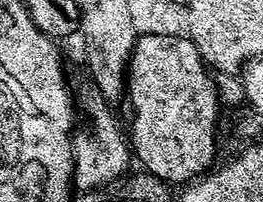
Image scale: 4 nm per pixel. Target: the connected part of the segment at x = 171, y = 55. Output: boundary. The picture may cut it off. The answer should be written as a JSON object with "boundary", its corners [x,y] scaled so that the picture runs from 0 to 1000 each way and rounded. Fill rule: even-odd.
{"boundary":[[[525,173],[521,223],[506,233],[506,282],[490,292],[483,515],[506,530],[498,752],[548,847],[639,891],[646,916],[700,921],[814,827],[829,787],[825,569],[848,545],[848,515],[829,490],[825,421],[798,342],[715,178]]]}

